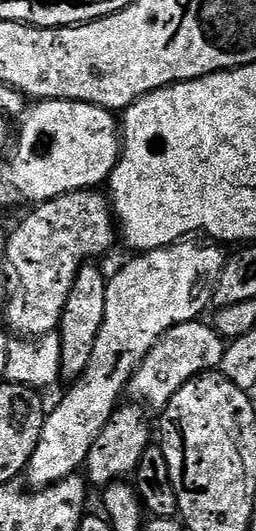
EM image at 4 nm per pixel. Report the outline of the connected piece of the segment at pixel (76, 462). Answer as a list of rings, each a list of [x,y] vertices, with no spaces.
[[[196,241],[171,243],[168,247],[154,249],[131,256],[132,260],[107,280],[106,313],[102,329],[94,341],[94,353],[90,353],[90,365],[86,365],[84,374],[71,384],[72,387],[60,399],[56,408],[49,410],[44,417],[42,437],[34,449],[26,468],[26,479],[32,482],[33,488],[39,489],[57,483],[66,476],[79,472],[88,462],[88,454],[106,421],[110,421],[112,412],[121,402],[120,394],[125,394],[132,374],[142,365],[142,361],[154,349],[154,345],[172,327],[183,323],[194,323],[201,318],[207,303],[214,299],[216,283],[226,262],[226,251],[220,245],[199,247]]]

